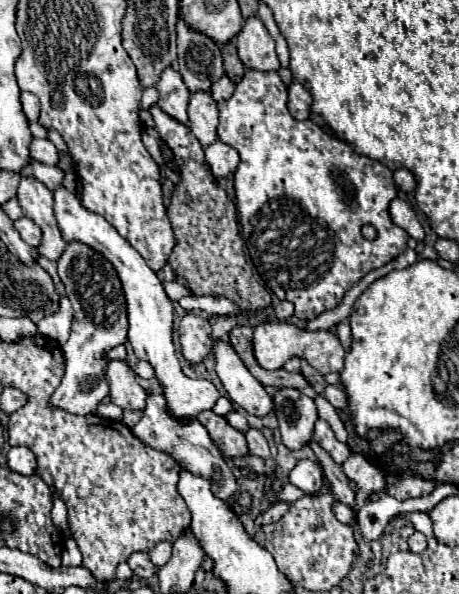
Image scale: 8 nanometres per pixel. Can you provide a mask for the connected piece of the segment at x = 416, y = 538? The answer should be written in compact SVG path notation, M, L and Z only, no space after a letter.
M414 532L410 538L408 538L408 550L410 552L424 552L426 550L426 536L422 532Z

